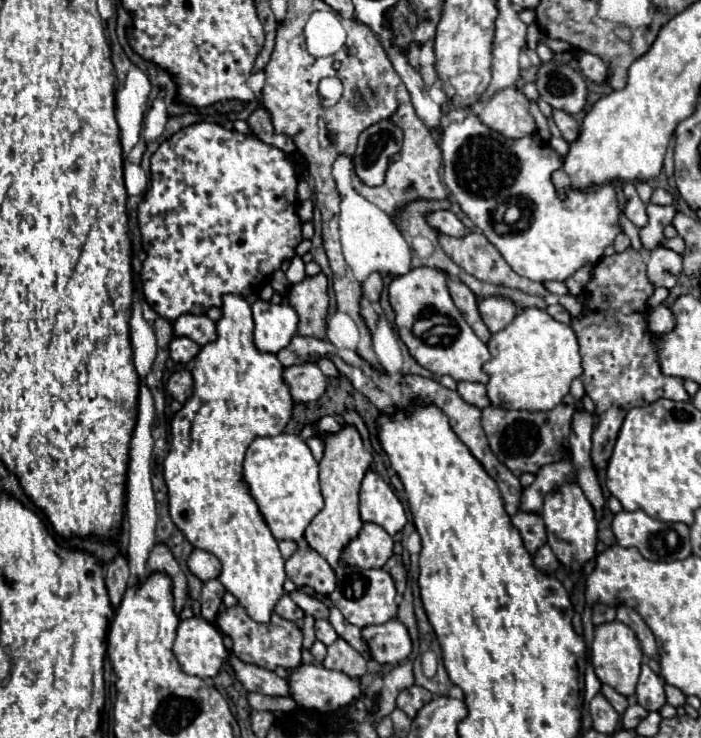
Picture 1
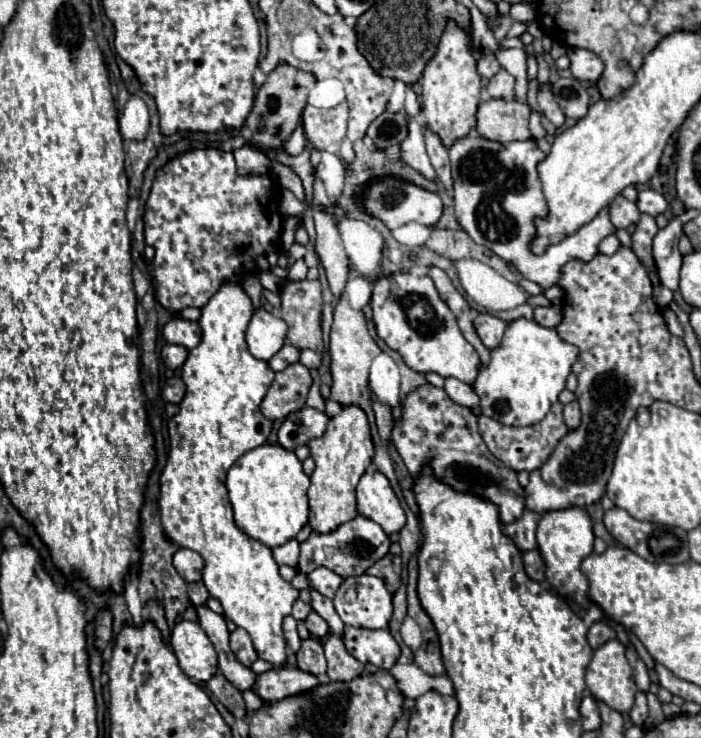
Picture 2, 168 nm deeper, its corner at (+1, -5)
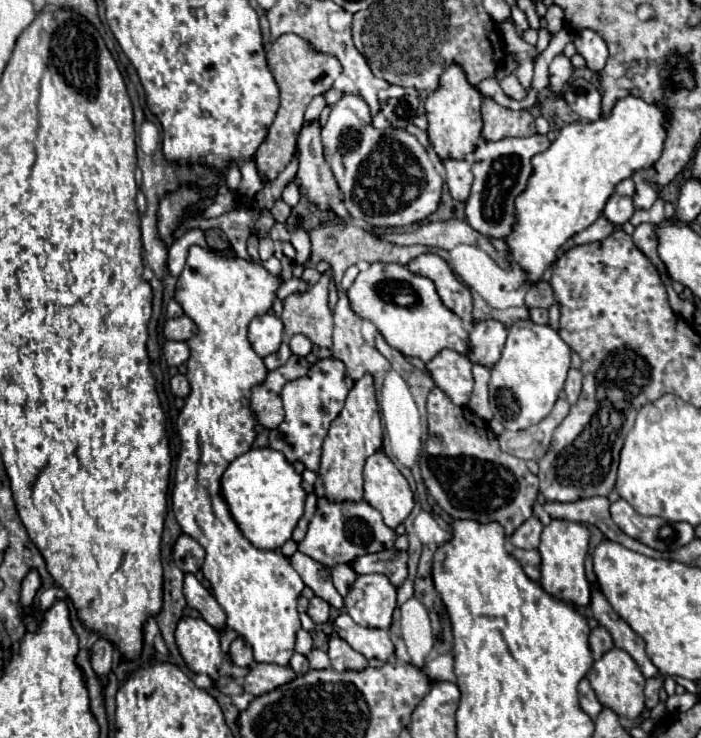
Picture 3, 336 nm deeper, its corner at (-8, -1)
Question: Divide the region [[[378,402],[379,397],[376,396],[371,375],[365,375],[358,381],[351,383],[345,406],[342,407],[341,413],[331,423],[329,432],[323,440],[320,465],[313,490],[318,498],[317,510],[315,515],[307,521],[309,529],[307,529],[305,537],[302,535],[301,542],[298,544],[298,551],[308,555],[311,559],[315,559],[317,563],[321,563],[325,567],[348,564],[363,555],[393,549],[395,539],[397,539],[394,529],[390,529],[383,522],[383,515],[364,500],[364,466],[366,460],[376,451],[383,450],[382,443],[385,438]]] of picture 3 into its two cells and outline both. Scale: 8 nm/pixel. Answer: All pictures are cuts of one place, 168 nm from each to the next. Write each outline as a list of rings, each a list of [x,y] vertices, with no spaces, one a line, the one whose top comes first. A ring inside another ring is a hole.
[[[365,375],[361,377],[361,379],[358,379],[358,381],[351,383],[345,406],[342,407],[341,413],[339,413],[338,417],[331,423],[329,432],[323,440],[320,465],[313,490],[317,498],[327,499],[330,503],[364,500],[364,466],[366,460],[370,455],[376,453],[376,451],[383,450],[382,443],[385,438],[378,402],[379,397],[376,396],[371,375]]]
[[[318,498],[315,515],[307,521],[307,535],[302,535],[298,551],[315,559],[325,567],[337,564],[348,564],[363,555],[380,553],[393,549],[397,534],[383,522],[383,515],[367,501],[345,501],[330,503],[327,499]]]

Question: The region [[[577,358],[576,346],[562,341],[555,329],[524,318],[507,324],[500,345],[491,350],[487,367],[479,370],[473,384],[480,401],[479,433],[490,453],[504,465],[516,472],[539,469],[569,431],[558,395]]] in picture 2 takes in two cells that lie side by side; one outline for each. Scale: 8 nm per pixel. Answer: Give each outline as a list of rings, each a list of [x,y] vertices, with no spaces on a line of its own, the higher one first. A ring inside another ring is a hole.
[[[524,318],[512,321],[506,326],[500,345],[491,350],[491,359],[487,367],[479,370],[474,380],[473,389],[480,401],[481,414],[511,427],[527,427],[540,423],[552,404],[558,402],[558,395],[566,387],[566,379],[572,372],[572,364],[577,358],[576,346],[562,341],[555,329],[542,327],[536,321]]]
[[[560,402],[552,404],[550,411],[540,423],[527,427],[505,426],[482,414],[478,416],[478,425],[479,433],[486,442],[490,453],[516,472],[532,472],[539,469],[544,460],[551,455],[553,447],[569,431],[563,419],[563,404]]]

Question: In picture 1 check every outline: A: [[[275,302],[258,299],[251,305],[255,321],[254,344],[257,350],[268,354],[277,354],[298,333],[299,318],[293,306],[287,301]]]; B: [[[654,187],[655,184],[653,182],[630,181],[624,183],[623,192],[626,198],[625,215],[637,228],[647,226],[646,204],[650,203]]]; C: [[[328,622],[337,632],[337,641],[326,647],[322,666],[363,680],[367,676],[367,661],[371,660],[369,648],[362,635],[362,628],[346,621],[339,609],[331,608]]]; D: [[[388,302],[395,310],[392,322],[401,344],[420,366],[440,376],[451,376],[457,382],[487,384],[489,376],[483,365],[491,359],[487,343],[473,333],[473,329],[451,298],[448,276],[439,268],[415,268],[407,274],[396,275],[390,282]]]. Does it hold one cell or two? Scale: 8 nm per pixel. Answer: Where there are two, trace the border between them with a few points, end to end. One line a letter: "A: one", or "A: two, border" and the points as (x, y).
A: one
B: two, border (635, 182), (634, 188), (638, 197), (645, 205)
C: two, border (338, 637), (342, 637), (368, 660)
D: one

